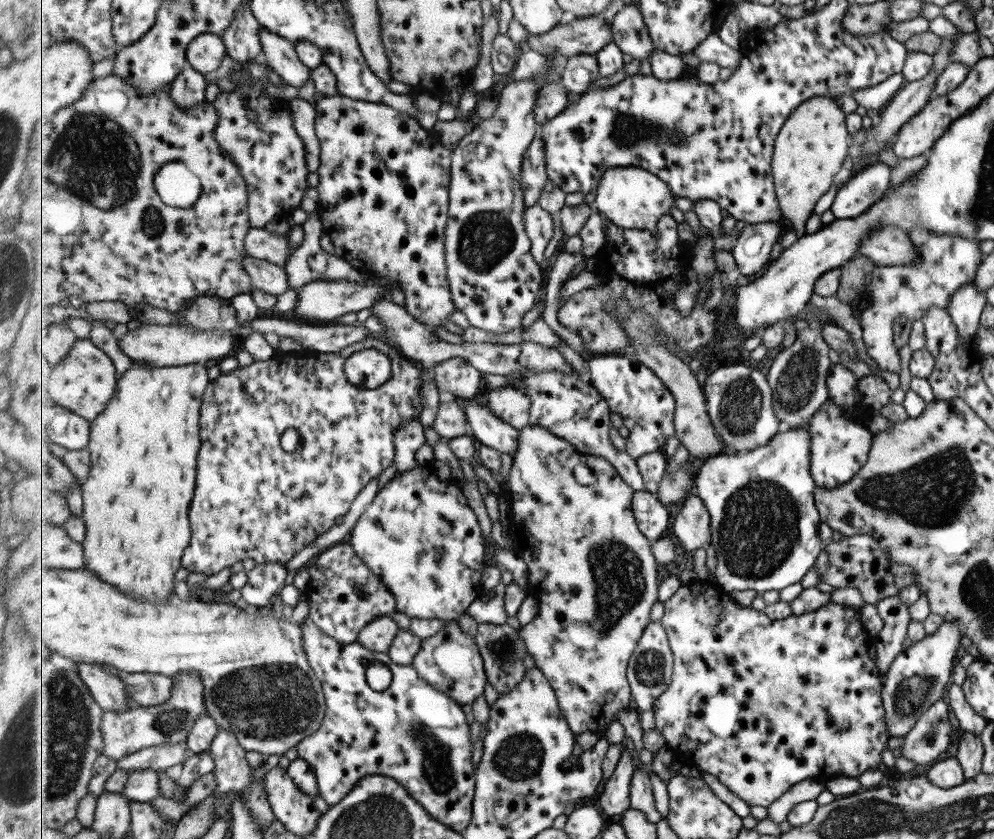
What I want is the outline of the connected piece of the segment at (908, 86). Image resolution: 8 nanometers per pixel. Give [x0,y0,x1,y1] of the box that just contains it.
[848,38,955,162]

